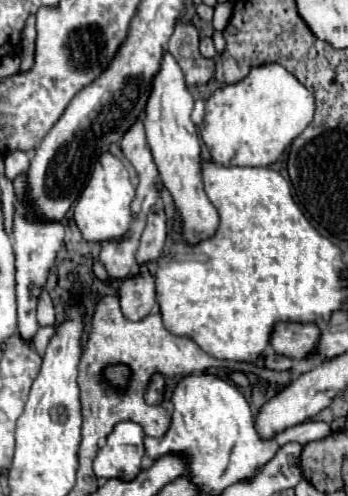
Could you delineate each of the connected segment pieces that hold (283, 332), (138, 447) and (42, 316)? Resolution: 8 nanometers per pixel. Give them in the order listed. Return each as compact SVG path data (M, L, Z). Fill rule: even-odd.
M278 323L274 325L274 333L270 335L270 347L286 357L292 359L306 359L318 343L320 329L310 323Z
M122 421L116 423L112 433L106 439L106 445L98 451L96 459L94 459L94 473L98 479L112 479L112 477L120 477L120 479L134 479L140 473L140 461L144 457L144 431L138 423L134 421Z
M44 291L38 299L38 323L44 325L54 325L56 317L54 317L54 307L52 307L52 299L50 295Z

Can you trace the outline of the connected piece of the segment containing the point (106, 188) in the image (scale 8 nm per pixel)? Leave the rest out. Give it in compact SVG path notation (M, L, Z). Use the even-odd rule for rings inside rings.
M102 153L92 169L90 181L84 187L76 207L74 207L74 221L78 225L78 229L82 231L86 241L120 241L122 233L128 231L130 221L132 221L132 213L130 213L130 203L134 199L134 187L128 179L128 171L122 159L118 159L112 153Z

